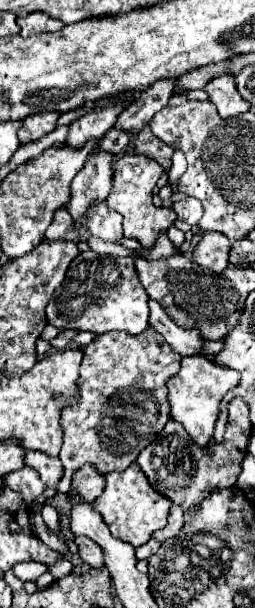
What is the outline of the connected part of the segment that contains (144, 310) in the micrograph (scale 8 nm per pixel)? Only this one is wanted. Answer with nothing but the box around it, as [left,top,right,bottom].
[46,251,148,335]

